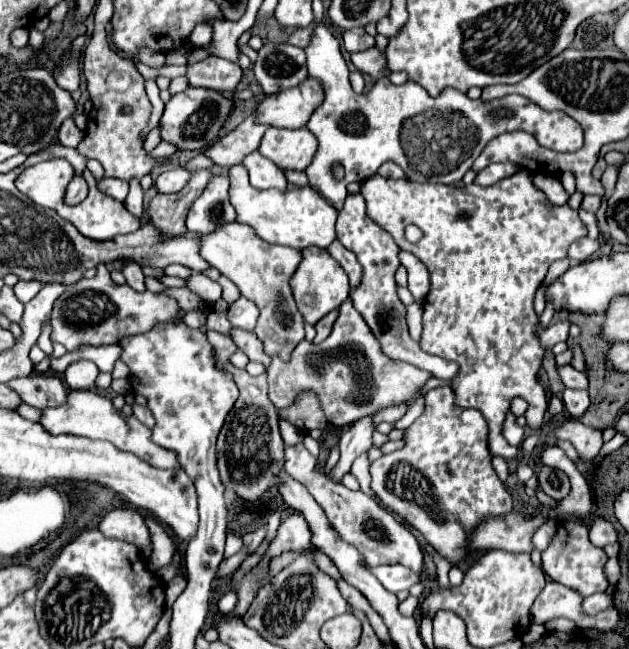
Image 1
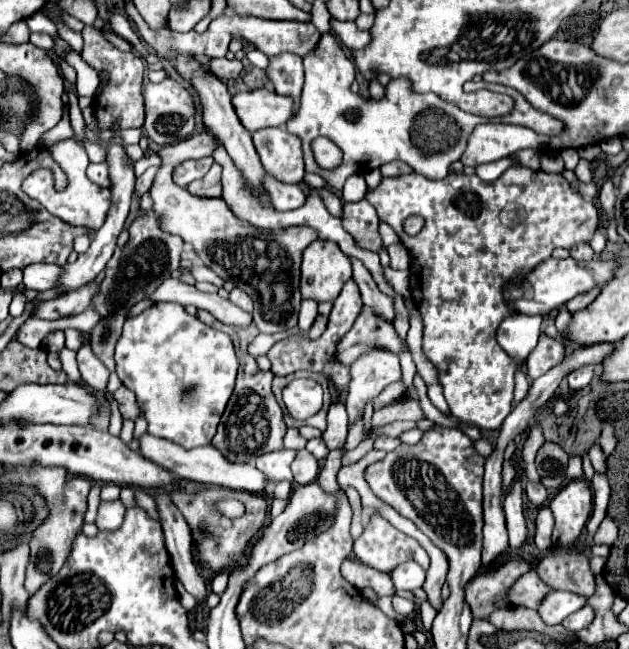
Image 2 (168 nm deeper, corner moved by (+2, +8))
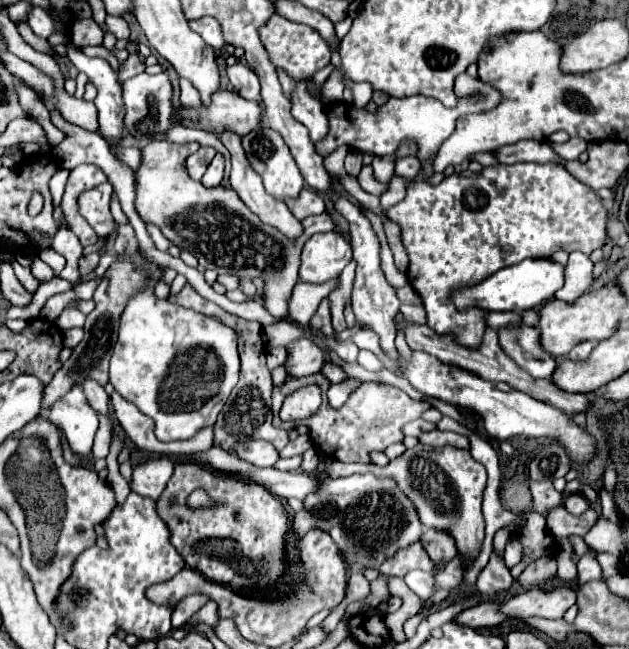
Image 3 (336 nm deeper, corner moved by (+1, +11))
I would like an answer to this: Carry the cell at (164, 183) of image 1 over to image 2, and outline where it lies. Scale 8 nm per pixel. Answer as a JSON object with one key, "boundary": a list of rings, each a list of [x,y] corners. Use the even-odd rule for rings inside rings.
{"boundary":[[[203,157],[203,159],[197,159],[197,161],[185,161],[185,163],[179,163],[173,171],[173,181],[181,187],[185,187],[187,183],[195,181],[195,179],[201,179],[213,165],[213,157]]]}

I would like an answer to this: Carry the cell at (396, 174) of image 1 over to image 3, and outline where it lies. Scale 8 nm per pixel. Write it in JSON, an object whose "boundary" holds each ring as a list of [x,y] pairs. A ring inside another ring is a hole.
{"boundary":[[[406,156],[396,164],[396,174],[404,178],[414,178],[418,170],[420,170],[420,160],[416,156]]]}

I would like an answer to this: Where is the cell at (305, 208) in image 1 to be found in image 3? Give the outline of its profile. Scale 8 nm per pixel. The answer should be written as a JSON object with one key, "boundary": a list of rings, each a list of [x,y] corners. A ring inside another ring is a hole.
{"boundary":[[[180,78],[180,100],[182,100],[184,108],[198,106],[198,102],[200,102],[200,94],[188,78]]]}

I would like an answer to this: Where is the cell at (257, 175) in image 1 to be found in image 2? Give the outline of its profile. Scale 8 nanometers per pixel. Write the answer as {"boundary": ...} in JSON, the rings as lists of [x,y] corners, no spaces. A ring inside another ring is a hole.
{"boundary":[[[265,173],[265,177],[263,177],[263,187],[271,195],[277,211],[297,209],[297,207],[301,207],[301,203],[305,203],[305,191],[299,185],[281,183],[279,179],[275,179],[269,173]]]}

